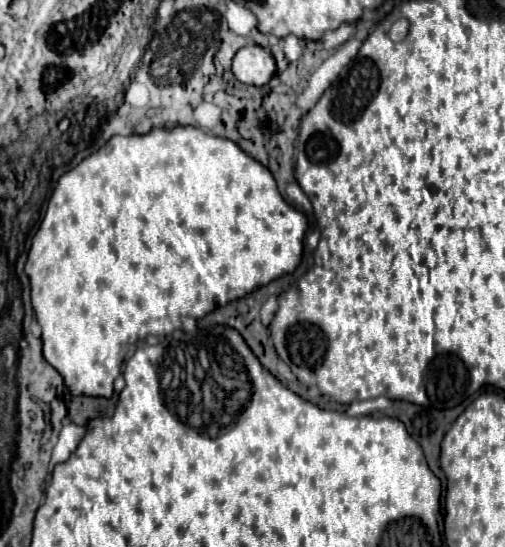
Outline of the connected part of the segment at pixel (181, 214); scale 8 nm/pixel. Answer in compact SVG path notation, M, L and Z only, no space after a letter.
M175 128L175 130L153 130L143 136L113 136L99 152L85 158L79 166L63 174L57 182L57 188L49 200L47 214L33 238L29 258L25 264L25 272L31 280L31 302L35 310L35 318L43 330L43 356L45 360L63 376L65 386L73 396L113 396L113 382L119 376L119 364L123 364L123 356L129 354L139 340L147 336L165 336L173 330L181 330L181 318L191 316L195 320L207 316L217 306L225 306L233 300L239 300L253 290L291 274L299 262L303 252L303 238L307 230L305 216L289 206L271 176L271 172L247 156L235 142L211 136L199 128Z

